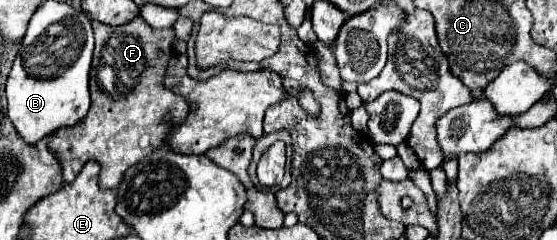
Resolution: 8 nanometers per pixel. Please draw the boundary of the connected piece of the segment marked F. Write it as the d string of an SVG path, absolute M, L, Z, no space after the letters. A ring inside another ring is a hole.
M136 17L136 21L122 27L110 27L92 19L92 29L96 47L90 73L92 105L88 117L72 129L54 133L48 149L56 153L66 183L76 179L86 161L96 159L102 167L98 181L100 189L114 189L126 169L164 145L168 133L164 115L170 113L172 123L184 121L188 115L188 101L160 85L168 57L172 55L172 29L152 29L142 17Z

